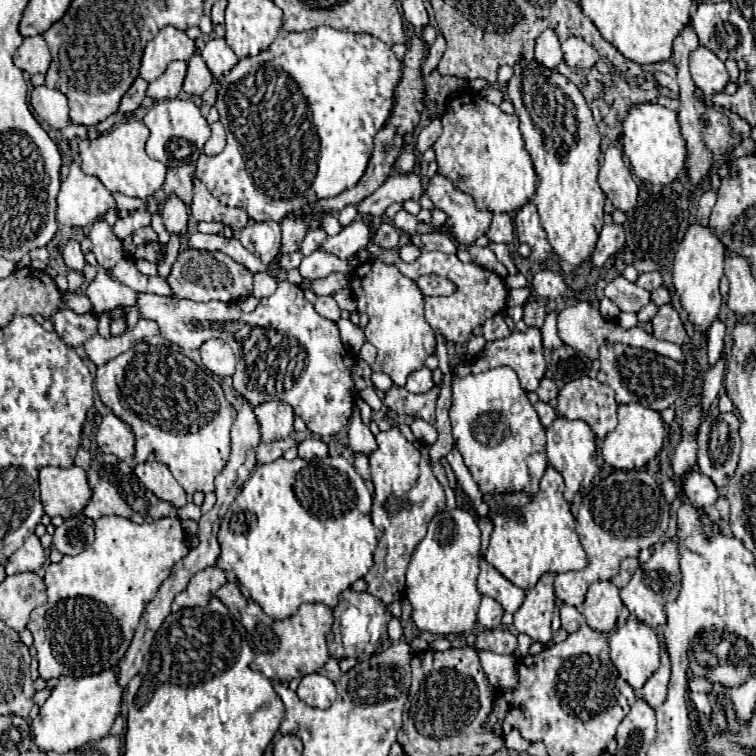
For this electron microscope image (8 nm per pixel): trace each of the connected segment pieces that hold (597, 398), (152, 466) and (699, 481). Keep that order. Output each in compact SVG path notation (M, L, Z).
M589 376L571 380L559 392L557 410L565 418L585 420L597 438L605 438L617 426L615 392Z
M147 462L133 468L137 478L145 484L147 490L151 490L159 500L173 504L175 508L183 508L189 504L189 498L185 490L179 486L179 482L173 478L169 468L159 462Z
M693 470L681 476L681 486L683 486L683 494L687 496L687 500L691 504L697 504L699 508L713 506L719 496L715 484L707 476L703 476L699 470Z

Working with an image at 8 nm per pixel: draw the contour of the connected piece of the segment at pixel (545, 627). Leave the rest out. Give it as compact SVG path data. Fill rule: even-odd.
M543 574L533 588L525 590L525 602L513 614L513 626L517 632L531 636L533 640L547 644L551 640L551 616L553 616L553 574Z

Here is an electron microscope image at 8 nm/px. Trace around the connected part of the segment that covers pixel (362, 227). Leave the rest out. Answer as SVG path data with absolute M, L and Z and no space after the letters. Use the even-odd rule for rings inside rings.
M363 220L351 222L347 228L343 228L335 236L327 236L323 242L323 250L339 256L339 258L351 258L359 250L363 250L371 242L371 228Z

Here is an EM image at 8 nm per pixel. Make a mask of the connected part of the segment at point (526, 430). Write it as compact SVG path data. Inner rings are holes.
M507 366L481 374L467 374L463 378L453 372L451 392L453 404L449 418L455 446L463 454L463 460L479 484L479 490L485 494L501 494L509 490L525 490L527 494L535 494L547 468L545 428L527 400L527 392L519 386L517 374Z

